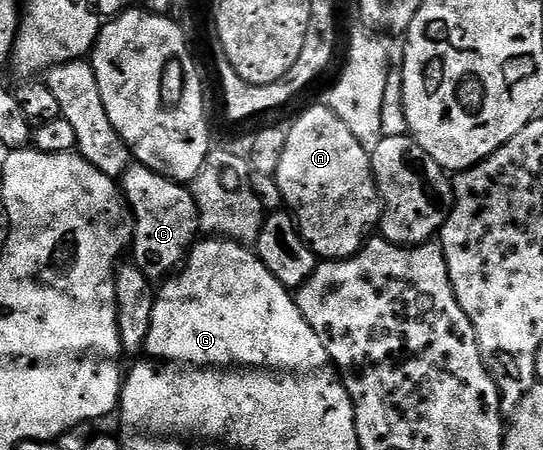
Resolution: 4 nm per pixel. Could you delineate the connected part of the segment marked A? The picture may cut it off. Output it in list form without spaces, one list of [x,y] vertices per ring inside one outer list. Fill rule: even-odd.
[[[326,104],[309,107],[289,126],[285,152],[281,152],[281,164],[273,177],[281,188],[284,203],[299,223],[299,233],[320,259],[352,258],[378,227],[381,199],[379,187],[375,185],[375,173],[371,171],[370,153]]]

